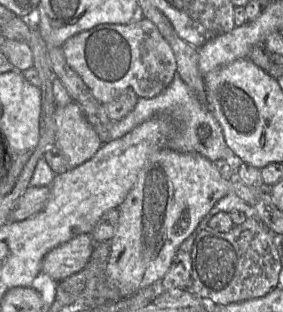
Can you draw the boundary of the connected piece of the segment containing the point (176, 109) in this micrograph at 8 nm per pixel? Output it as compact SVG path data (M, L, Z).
M178 73L174 75L171 83L160 94L150 99L139 97L134 109L128 115L119 121L112 121L110 123L109 140L112 141L123 137L136 126L161 113L170 113L182 122L182 132L169 140L166 143L166 148L180 153L196 152L212 162L224 159L232 167L235 167L236 177L242 161L226 144L221 125L212 112L190 92Z

